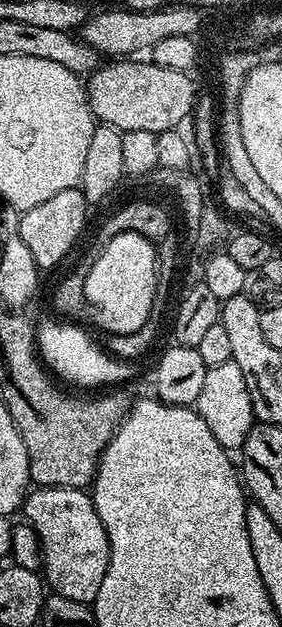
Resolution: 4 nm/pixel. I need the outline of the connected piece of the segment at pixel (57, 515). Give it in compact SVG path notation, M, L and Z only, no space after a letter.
M35 487L28 492L22 506L26 524L37 531L37 539L43 548L42 576L52 594L91 605L101 591L105 571L109 567L109 539L97 515L90 492L69 487Z

